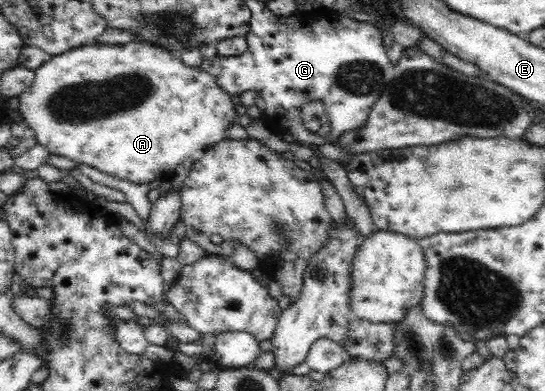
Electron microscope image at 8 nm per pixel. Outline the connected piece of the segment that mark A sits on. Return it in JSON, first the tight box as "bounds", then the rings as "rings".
{"bounds":[18,41,239,184],"rings":[[[132,41],[127,42],[127,44],[95,44],[90,42],[88,45],[84,44],[63,54],[51,56],[48,61],[35,69],[33,86],[20,94],[18,98],[20,103],[18,111],[23,116],[23,120],[35,130],[38,144],[47,148],[51,154],[65,156],[65,158],[75,160],[83,166],[95,168],[103,174],[110,174],[120,178],[120,180],[127,180],[134,184],[146,184],[157,178],[166,180],[172,177],[177,166],[184,160],[196,159],[205,150],[213,148],[217,142],[226,140],[227,130],[235,124],[235,120],[239,117],[235,105],[231,101],[232,95],[219,85],[217,77],[207,73],[199,66],[185,65],[180,58],[173,55],[169,50],[165,50],[161,46],[154,46],[149,42]]]}

